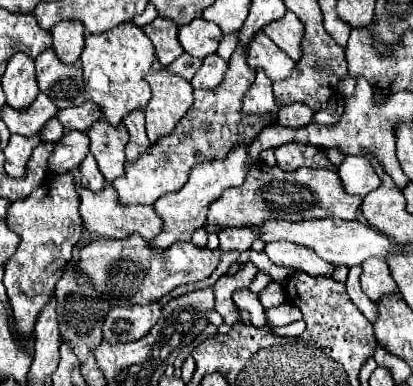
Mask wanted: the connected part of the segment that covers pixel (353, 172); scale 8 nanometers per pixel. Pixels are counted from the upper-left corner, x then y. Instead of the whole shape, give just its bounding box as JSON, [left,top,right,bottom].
[337,155,381,196]

